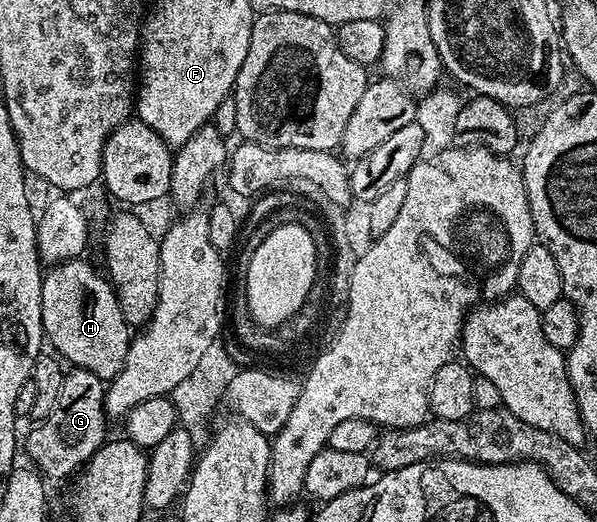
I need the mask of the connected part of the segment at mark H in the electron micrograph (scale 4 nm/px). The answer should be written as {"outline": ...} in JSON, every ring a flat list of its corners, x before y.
{"outline":[[86,259,66,261,62,265,53,266,42,279,42,332,45,340,54,344,53,352,63,362,76,369,87,369,92,375,101,377,109,383,124,367,124,359,128,355,128,347,132,340,132,326,124,319,120,311,120,303,114,294,114,287,105,276,102,277,86,262]]}

